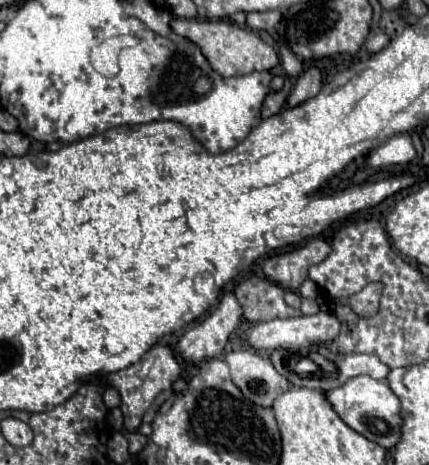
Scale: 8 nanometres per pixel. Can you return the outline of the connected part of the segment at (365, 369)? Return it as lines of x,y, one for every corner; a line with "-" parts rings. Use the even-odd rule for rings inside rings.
345,354
335,360
337,366
337,382
345,384
349,378
367,374
375,380
385,380
387,374
391,372
387,364
383,364
377,356
373,354

